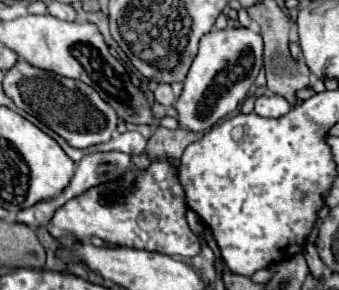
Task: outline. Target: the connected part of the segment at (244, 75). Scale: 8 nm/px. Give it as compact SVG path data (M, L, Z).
M247 28L211 30L201 38L199 52L185 78L183 92L175 104L177 122L191 132L211 130L223 116L231 114L239 102L247 96L249 88L263 66L263 42L261 36Z

